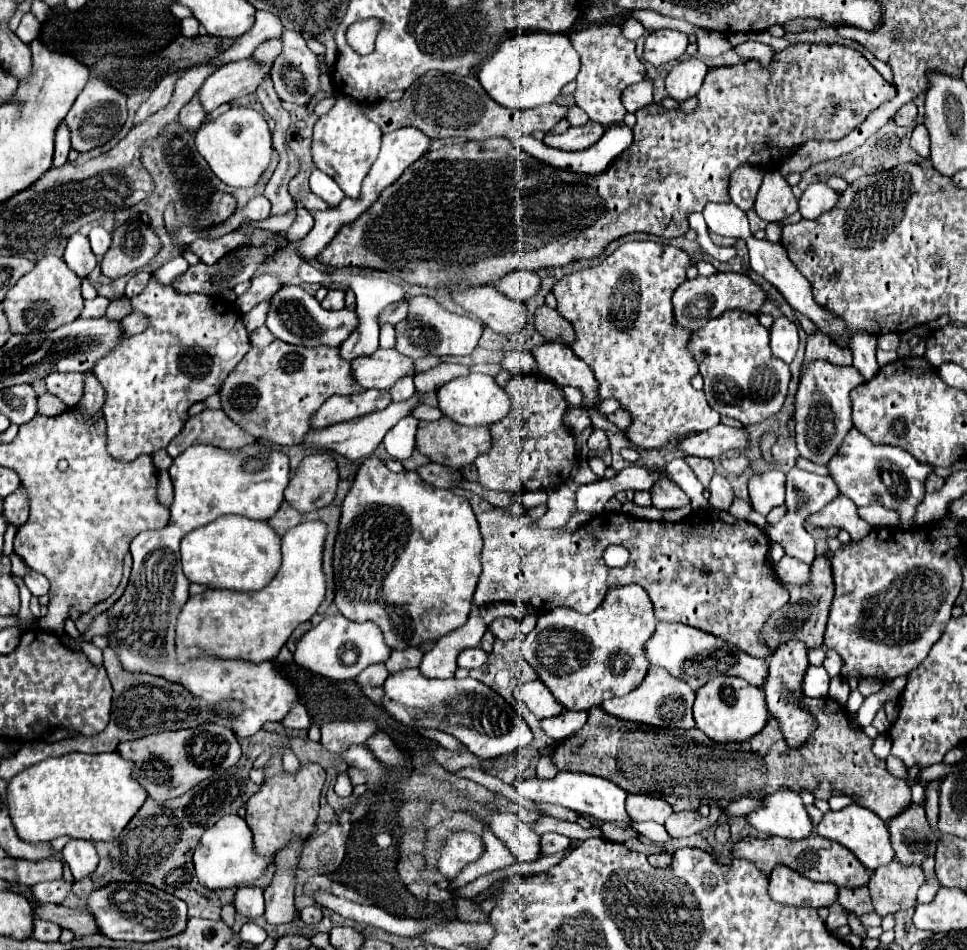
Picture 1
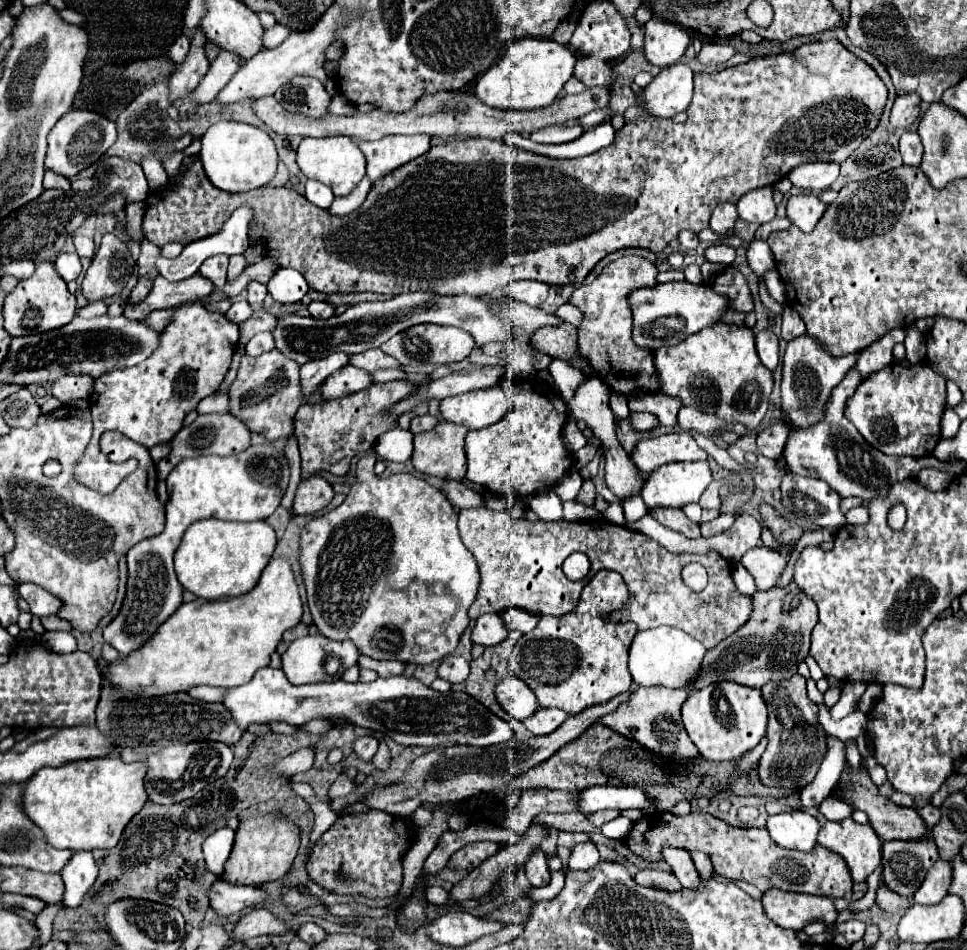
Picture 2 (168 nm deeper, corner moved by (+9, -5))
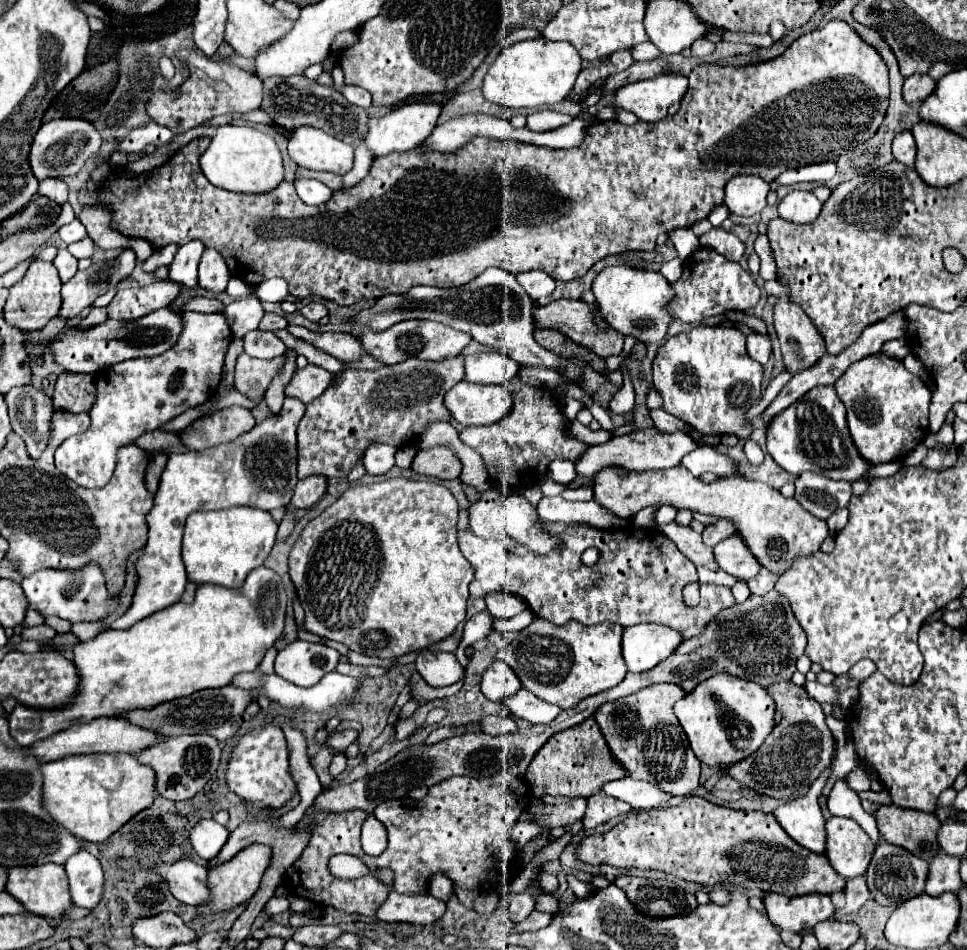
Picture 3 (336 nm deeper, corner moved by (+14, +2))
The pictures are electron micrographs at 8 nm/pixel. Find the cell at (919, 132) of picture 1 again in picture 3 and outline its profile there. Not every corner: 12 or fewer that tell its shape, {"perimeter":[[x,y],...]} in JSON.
{"perimeter":[[910,130],[896,134],[892,154],[912,168],[916,142]]}

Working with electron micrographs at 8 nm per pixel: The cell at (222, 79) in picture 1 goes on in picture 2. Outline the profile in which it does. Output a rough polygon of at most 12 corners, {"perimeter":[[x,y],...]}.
{"perimeter":[[333,3],[315,31],[291,33],[239,67],[219,103],[273,95],[295,75],[324,85],[325,49],[343,23]]}

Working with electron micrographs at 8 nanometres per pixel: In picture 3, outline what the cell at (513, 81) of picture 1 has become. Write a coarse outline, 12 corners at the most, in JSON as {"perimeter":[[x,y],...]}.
{"perimeter":[[516,42],[484,98],[546,108],[568,98],[582,58],[570,42]]}

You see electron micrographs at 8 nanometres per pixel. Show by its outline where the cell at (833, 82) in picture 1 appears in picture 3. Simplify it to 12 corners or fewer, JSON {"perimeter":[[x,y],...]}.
{"perimeter":[[844,20],[674,116],[392,152],[322,206],[196,138],[80,206],[340,306],[584,276],[838,162],[888,108]]}

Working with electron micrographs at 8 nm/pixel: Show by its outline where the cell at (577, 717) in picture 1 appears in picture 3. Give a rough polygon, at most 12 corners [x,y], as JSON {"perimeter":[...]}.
{"perimeter":[[526,688],[504,702],[530,724],[550,724],[558,706],[540,700]]}

